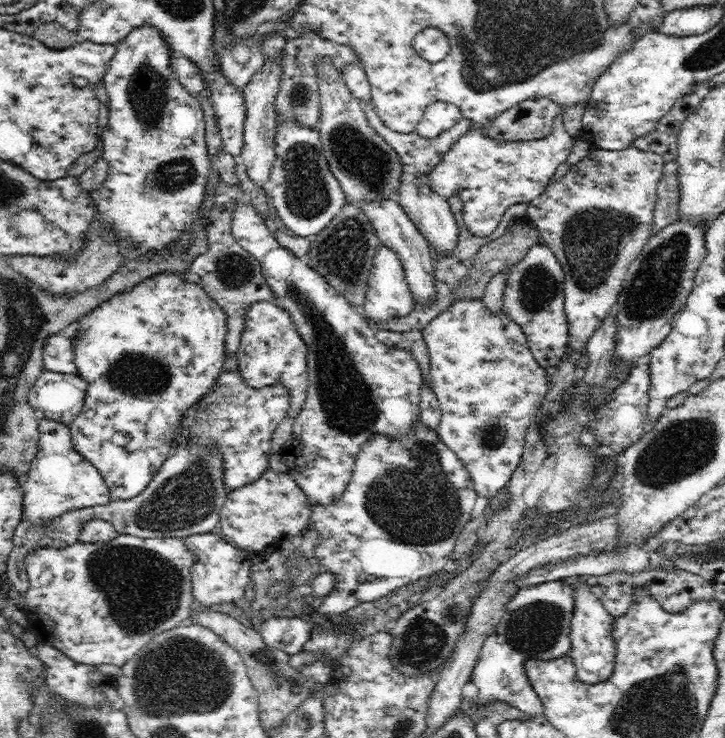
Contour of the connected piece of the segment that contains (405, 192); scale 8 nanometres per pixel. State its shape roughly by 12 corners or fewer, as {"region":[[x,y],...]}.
{"region":[[404,166],[398,203],[437,254],[460,229],[444,197]]}

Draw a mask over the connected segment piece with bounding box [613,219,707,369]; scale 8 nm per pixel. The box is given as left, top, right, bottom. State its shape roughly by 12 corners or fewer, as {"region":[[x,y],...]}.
{"region":[[679,219],[630,263],[613,356],[634,368],[670,335],[706,258]]}

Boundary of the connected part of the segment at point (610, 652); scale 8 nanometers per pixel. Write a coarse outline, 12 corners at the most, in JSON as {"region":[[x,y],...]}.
{"region":[[575,586],[570,658],[586,684],[616,666],[615,617]]}

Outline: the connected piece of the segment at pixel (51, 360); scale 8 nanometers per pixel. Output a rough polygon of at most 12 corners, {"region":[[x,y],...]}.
{"region":[[75,325],[51,334],[43,346],[45,368],[76,375]]}

